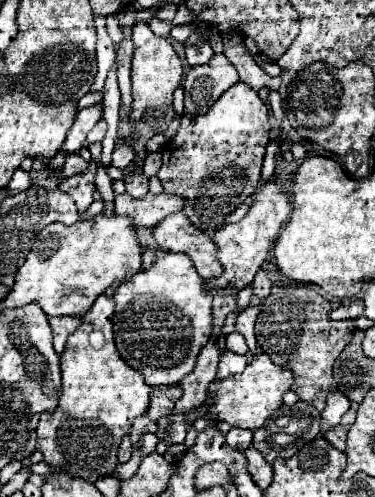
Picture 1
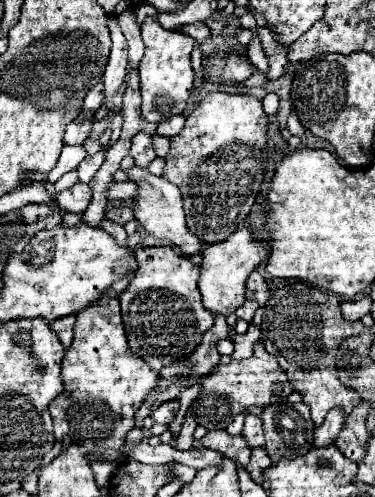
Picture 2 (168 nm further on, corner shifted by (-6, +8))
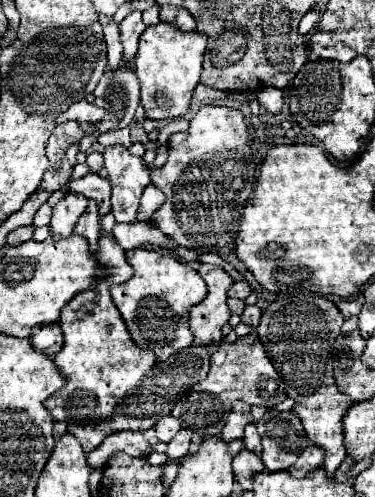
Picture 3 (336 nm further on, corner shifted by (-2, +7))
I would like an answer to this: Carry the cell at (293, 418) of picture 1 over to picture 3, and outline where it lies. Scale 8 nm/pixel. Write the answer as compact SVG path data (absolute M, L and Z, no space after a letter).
M268 409L256 427L264 447L262 463L268 471L288 469L308 447L308 437L294 411Z

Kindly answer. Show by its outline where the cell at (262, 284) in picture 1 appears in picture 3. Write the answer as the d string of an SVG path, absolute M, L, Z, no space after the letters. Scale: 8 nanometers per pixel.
M240 279L240 281L236 281L234 285L232 285L232 289L228 291L228 295L230 297L240 297L242 301L248 297L252 293L252 287L248 285L248 281L246 279Z

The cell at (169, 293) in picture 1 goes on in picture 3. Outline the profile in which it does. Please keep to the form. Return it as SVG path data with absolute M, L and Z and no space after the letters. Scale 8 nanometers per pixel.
M136 247L126 251L126 259L134 267L134 275L130 281L110 289L112 301L118 307L132 341L144 351L154 351L154 355L164 361L172 353L192 345L188 311L206 297L206 283L190 265L162 251Z

